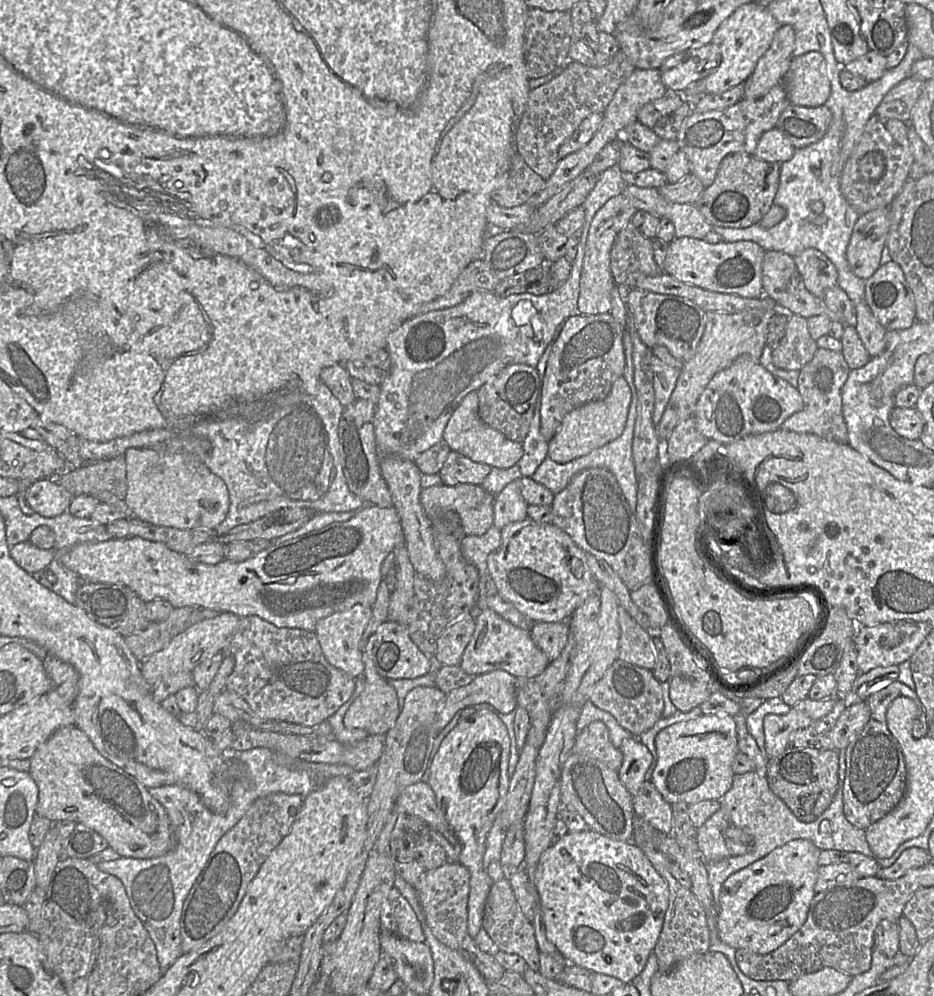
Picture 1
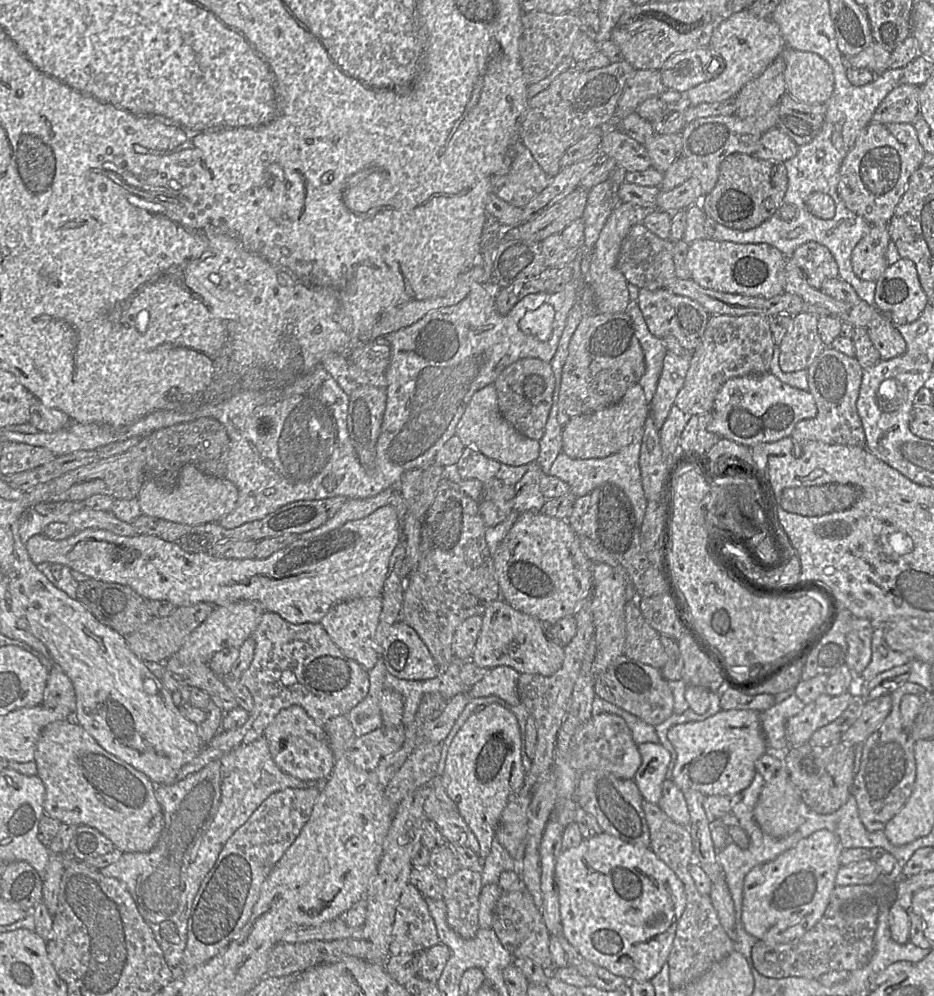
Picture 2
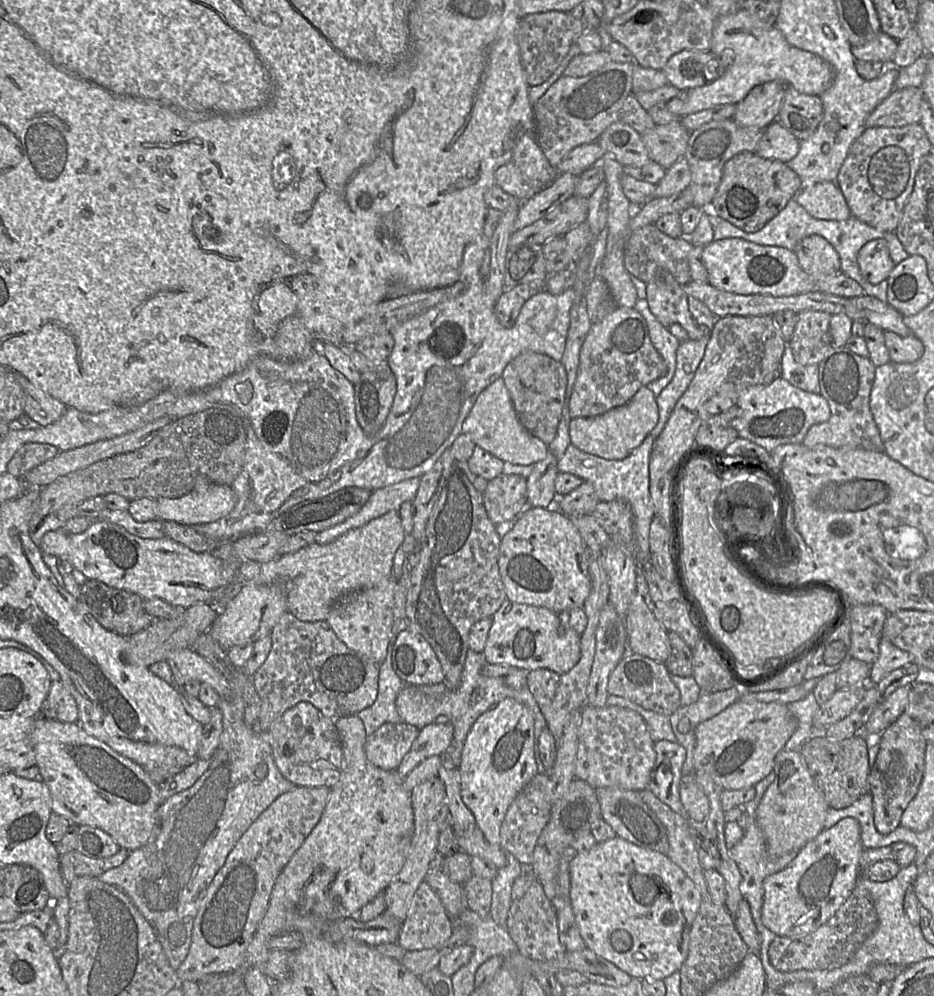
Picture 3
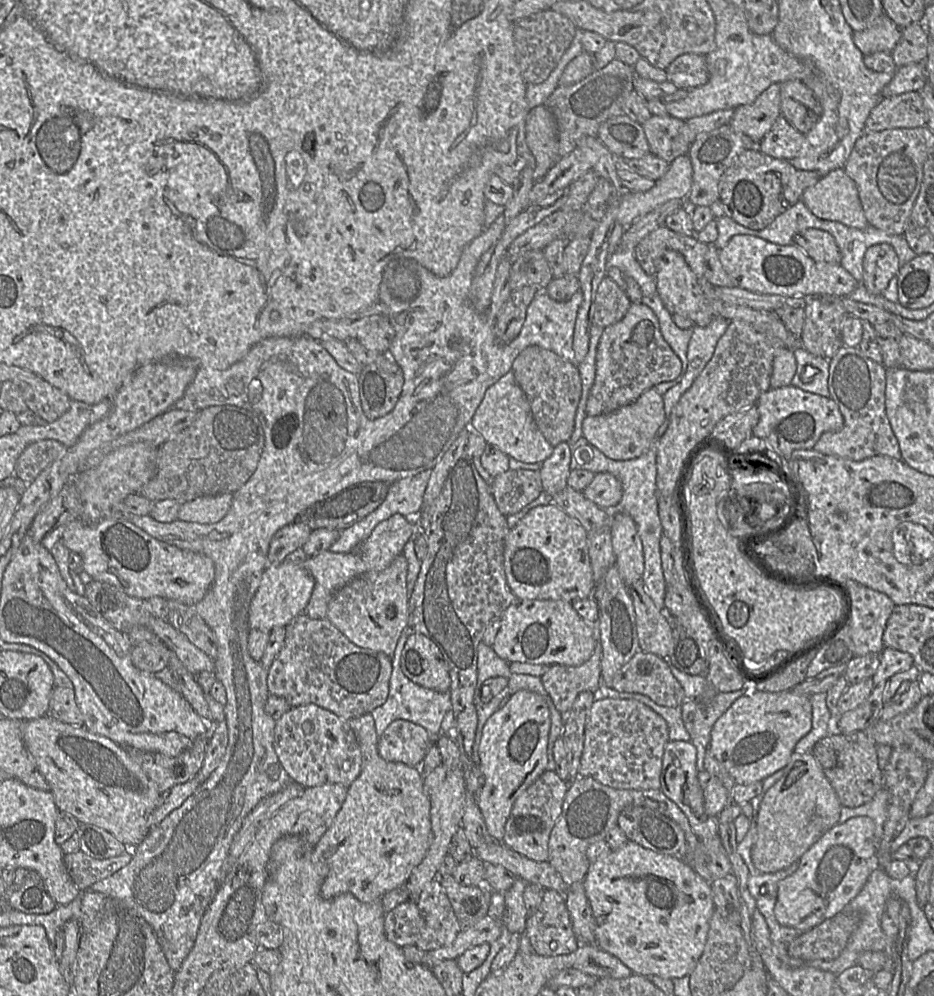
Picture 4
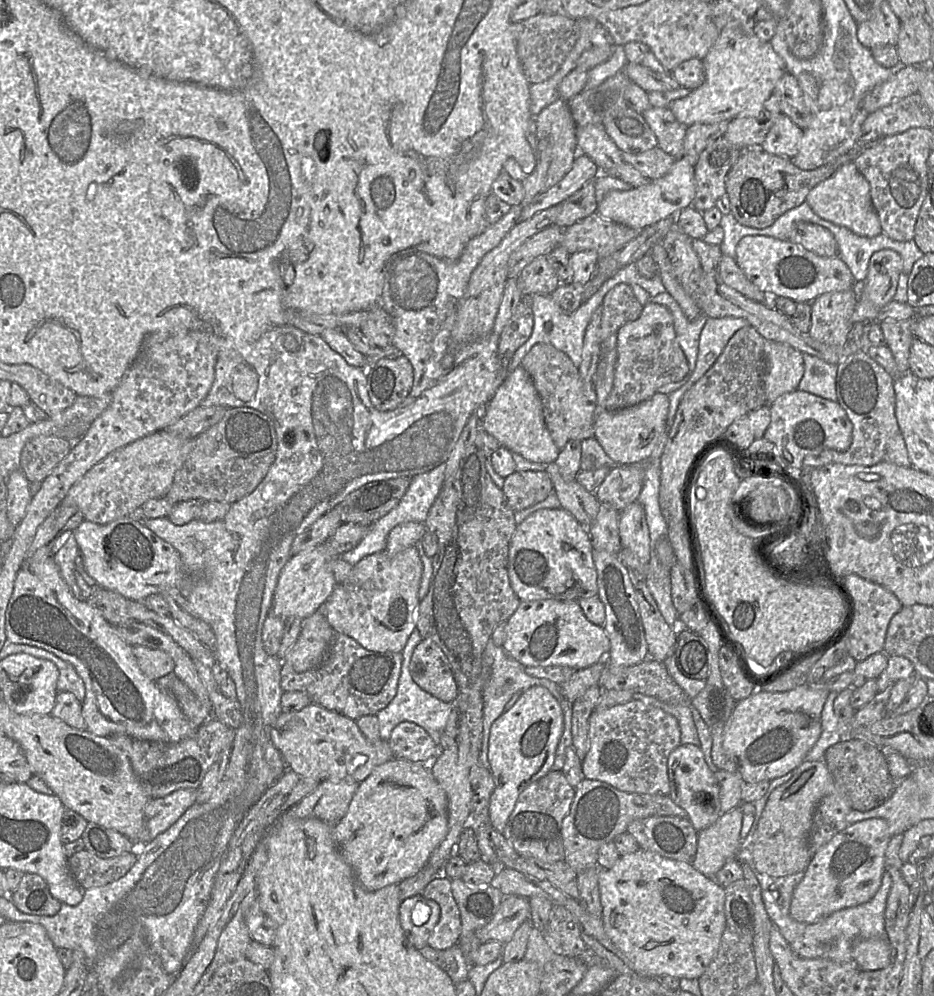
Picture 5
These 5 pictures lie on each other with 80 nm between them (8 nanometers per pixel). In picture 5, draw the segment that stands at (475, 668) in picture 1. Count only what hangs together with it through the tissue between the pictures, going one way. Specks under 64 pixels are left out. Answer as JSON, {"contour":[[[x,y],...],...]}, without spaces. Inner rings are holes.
{"contour":[[[576,600],[521,601],[517,610],[506,620],[505,630],[505,640],[501,645],[503,650],[525,667],[566,666],[579,670],[605,659],[610,649],[610,640],[603,625],[590,622]]]}

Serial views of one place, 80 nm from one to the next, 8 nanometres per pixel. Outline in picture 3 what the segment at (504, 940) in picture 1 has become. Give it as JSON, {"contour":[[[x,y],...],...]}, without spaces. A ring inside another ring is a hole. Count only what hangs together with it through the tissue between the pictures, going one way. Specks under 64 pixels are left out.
{"contour":[[[534,880],[521,898],[512,901],[506,930],[515,942],[518,952],[526,958],[550,961],[566,952],[560,940],[558,914],[553,899],[548,897],[540,882]]]}

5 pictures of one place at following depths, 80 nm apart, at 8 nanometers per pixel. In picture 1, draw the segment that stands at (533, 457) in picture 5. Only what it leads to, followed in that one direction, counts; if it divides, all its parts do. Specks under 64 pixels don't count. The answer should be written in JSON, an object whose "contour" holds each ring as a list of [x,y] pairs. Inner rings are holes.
{"contour":[[[472,391],[465,396],[450,417],[443,432],[443,440],[452,451],[456,451],[475,462],[501,468],[517,465],[523,455],[522,444],[506,438],[501,432],[485,424],[479,417],[478,403],[476,391]]]}

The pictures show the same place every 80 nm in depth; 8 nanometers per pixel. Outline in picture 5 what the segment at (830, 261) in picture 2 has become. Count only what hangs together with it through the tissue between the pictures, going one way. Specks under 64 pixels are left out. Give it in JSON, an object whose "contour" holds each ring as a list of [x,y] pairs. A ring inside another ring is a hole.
{"contour":[[[797,222],[789,239],[808,251],[819,256],[833,257],[838,255],[836,241],[827,228],[811,222]]]}

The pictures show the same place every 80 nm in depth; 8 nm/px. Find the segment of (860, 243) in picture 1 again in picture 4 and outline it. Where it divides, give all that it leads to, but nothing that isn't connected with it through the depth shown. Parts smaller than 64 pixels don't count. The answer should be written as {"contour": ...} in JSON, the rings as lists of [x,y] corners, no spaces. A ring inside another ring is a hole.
{"contour":[[[887,243],[870,246],[863,258],[863,284],[874,295],[882,295],[899,271],[898,256]]]}

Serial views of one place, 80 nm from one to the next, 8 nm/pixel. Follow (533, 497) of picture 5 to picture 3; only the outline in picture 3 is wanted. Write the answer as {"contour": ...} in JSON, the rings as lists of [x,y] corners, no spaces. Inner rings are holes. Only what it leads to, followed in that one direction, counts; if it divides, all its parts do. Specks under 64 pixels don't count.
{"contour":[[[501,474],[490,480],[483,492],[483,503],[496,526],[511,520],[527,504],[527,478]]]}

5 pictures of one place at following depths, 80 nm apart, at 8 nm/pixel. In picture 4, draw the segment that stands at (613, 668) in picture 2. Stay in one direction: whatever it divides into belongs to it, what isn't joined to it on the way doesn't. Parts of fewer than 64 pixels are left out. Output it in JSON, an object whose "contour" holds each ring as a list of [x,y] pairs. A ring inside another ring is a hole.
{"contour":[[[642,651],[618,670],[607,689],[644,695],[657,705],[668,708],[681,707],[687,701],[668,661]]]}

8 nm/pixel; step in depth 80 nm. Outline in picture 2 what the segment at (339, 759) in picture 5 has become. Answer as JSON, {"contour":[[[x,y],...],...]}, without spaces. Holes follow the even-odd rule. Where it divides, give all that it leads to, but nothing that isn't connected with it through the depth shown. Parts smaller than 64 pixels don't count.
{"contour":[[[299,705],[283,709],[265,729],[271,755],[286,774],[309,783],[324,783],[334,768],[334,754],[323,726],[319,726]]]}

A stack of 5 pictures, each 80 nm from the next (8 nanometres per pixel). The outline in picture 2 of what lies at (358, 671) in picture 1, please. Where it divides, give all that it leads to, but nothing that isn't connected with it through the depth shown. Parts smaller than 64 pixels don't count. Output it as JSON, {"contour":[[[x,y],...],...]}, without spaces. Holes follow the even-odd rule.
{"contour":[[[381,596],[371,598],[356,598],[335,605],[321,620],[331,640],[350,659],[355,660],[369,672],[380,660],[379,646],[376,640],[376,630],[382,611]]]}

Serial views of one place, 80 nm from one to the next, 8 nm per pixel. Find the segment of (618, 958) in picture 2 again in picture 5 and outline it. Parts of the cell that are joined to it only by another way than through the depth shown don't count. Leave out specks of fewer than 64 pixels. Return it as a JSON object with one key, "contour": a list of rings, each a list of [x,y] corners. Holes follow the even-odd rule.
{"contour":[[[640,848],[634,853],[621,855],[613,867],[602,869],[599,874],[598,884],[602,904],[601,918],[605,931],[610,940],[627,959],[627,963],[631,968],[636,972],[650,977],[670,975],[679,979],[698,979],[705,972],[706,968],[715,957],[722,934],[727,928],[724,910],[725,887],[706,877],[704,874],[696,870],[690,863],[669,859],[643,848]]]}

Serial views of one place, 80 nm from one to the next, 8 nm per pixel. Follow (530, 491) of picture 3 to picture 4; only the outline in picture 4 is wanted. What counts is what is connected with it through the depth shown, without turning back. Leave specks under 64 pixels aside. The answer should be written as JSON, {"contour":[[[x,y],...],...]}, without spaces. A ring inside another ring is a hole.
{"contour":[[[566,442],[553,448],[551,456],[541,464],[539,471],[543,493],[553,497],[568,487],[571,459],[571,447]]]}

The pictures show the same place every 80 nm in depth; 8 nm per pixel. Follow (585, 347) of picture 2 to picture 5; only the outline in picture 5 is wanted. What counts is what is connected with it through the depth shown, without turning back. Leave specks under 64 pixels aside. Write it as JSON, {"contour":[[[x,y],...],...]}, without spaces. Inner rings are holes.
{"contour":[[[648,303],[640,316],[617,331],[617,360],[612,387],[600,411],[616,411],[649,399],[657,389],[680,380],[688,372],[687,359],[679,346],[673,316],[665,306]]]}

